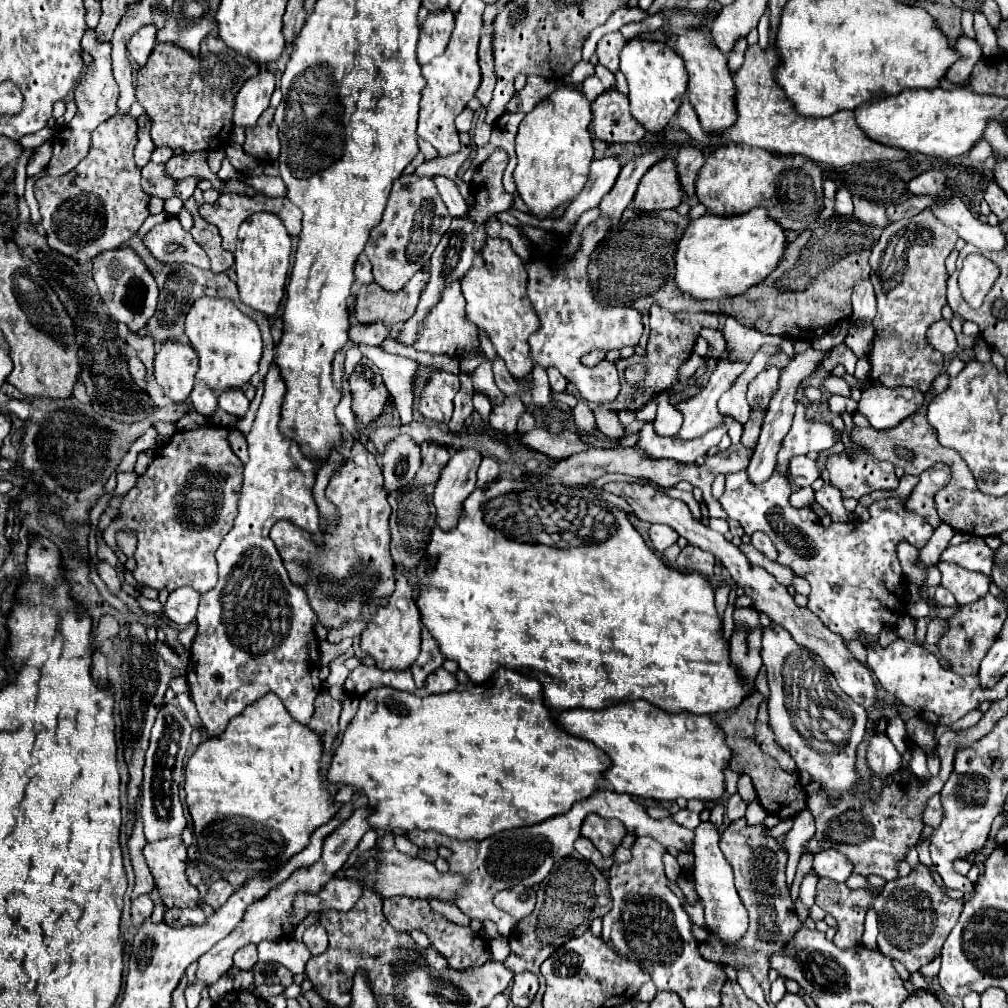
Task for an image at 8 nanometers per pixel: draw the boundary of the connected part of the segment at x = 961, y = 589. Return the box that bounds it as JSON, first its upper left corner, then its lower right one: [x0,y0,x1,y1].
[938,562,992,606]

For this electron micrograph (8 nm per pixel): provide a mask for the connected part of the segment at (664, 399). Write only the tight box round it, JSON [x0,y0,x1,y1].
[654,390,682,436]

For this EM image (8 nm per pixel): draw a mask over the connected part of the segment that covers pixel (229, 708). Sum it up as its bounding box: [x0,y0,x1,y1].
[186,364,324,736]

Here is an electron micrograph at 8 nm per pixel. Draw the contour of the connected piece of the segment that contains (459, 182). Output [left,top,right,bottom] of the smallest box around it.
[416,132,476,207]

